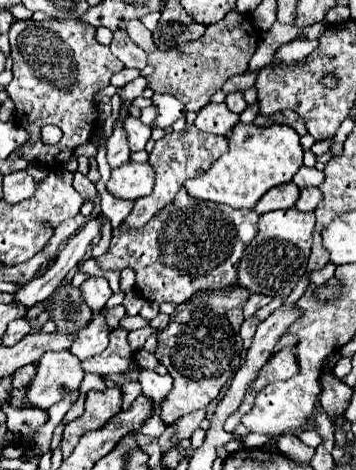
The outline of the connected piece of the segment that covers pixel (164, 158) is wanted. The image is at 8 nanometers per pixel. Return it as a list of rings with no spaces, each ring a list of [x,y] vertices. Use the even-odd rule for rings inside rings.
[[[186,124],[186,128],[182,132],[172,132],[172,134],[166,134],[164,138],[160,138],[150,154],[150,164],[156,164],[156,186],[154,186],[152,194],[134,200],[134,208],[128,214],[128,218],[124,220],[124,224],[128,224],[130,228],[146,226],[148,220],[158,210],[162,210],[166,204],[170,204],[174,200],[174,196],[178,194],[178,190],[184,186],[184,182],[188,178],[196,178],[196,176],[204,174],[224,152],[226,152],[224,136],[204,134],[192,124]]]

